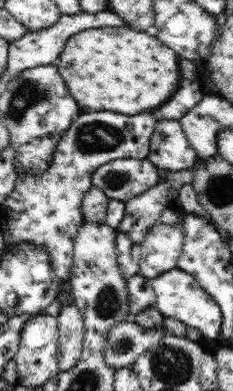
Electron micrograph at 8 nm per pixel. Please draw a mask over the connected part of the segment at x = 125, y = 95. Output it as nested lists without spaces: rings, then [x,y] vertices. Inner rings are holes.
[[[131,27],[83,30],[67,38],[59,54],[59,73],[77,103],[93,110],[113,110],[119,114],[139,114],[165,104],[179,88],[177,53],[155,37],[155,32]]]

